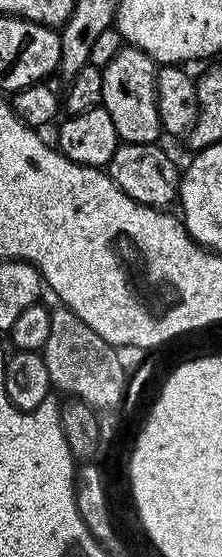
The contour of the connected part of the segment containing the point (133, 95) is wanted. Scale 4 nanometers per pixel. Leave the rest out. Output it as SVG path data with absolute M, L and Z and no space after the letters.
M124 46L99 73L99 103L106 110L106 114L110 114L111 120L114 121L114 130L125 145L154 144L161 139L160 116L156 112L154 99L157 67L157 63L142 50Z

